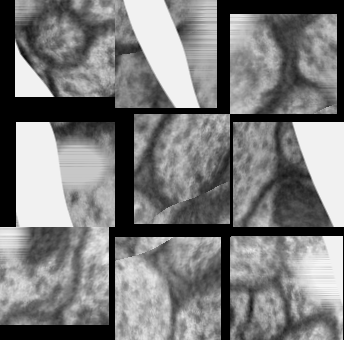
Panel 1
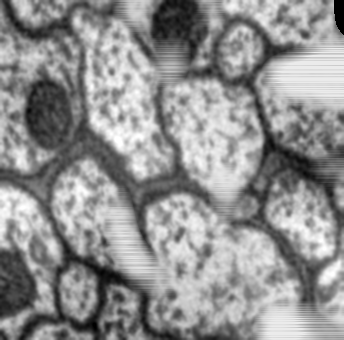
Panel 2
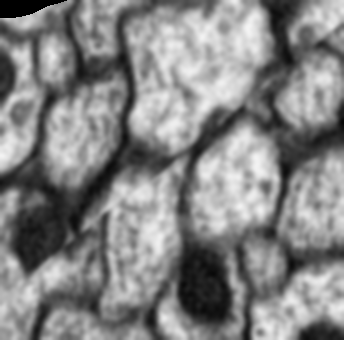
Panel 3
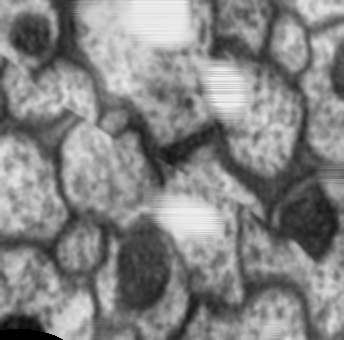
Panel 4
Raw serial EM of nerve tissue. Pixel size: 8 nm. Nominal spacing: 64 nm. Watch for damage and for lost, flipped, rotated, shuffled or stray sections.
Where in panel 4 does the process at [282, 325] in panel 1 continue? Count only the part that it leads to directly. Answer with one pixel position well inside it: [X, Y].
[286, 47]

